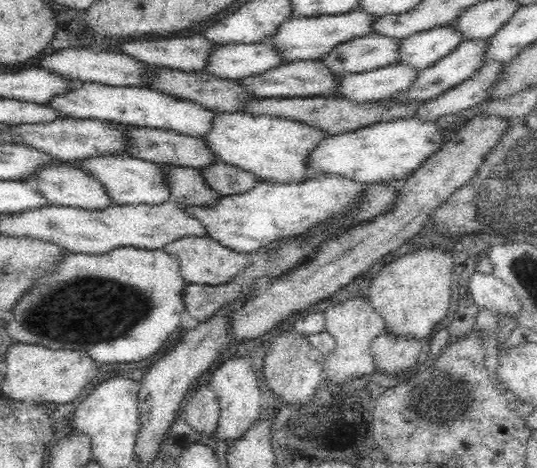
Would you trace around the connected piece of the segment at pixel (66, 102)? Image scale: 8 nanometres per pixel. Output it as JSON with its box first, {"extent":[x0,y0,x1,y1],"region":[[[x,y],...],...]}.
{"extent":[45,82,217,138],"region":[[[83,82],[69,94],[57,95],[55,100],[45,103],[53,109],[63,111],[73,119],[96,119],[113,124],[142,129],[167,130],[193,138],[207,138],[213,132],[217,112],[188,99],[177,99],[176,95],[145,87],[118,87],[96,82]]]}

